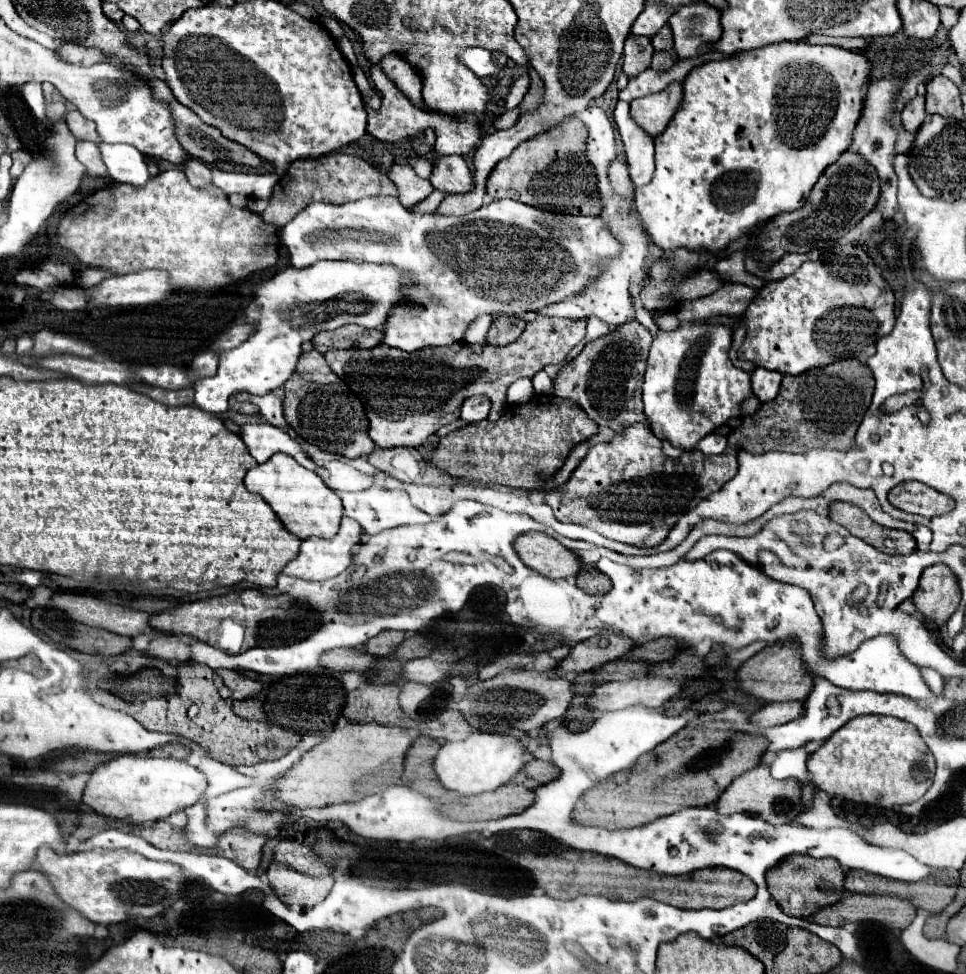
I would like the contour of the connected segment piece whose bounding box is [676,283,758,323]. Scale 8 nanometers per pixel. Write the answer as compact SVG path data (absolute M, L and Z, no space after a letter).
M726 283L724 287L718 289L718 293L712 293L708 297L696 299L696 301L684 301L680 305L680 309L676 311L676 315L682 323L698 321L698 319L704 321L704 319L714 317L714 315L738 317L748 309L750 301L756 295L758 295L758 291L748 287L748 285Z

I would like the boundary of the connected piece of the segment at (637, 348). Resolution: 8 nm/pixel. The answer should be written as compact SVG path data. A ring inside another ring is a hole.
M628 321L620 325L612 339L600 337L588 343L582 353L564 365L554 379L554 395L572 401L582 407L586 415L602 427L610 427L614 433L622 433L628 425L650 421L642 409L642 381L646 371L646 357L652 343L652 335L638 321Z

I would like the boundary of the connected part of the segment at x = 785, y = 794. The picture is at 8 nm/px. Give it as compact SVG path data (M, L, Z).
M758 765L758 767L750 769L750 771L746 771L744 775L736 777L730 783L730 787L720 795L720 799L716 801L714 807L722 815L732 815L732 813L758 815L758 817L762 817L770 825L790 823L804 809L802 799L800 799L800 785L798 785L798 781L792 781L792 779L776 781L770 775L768 767L762 767L762 765Z

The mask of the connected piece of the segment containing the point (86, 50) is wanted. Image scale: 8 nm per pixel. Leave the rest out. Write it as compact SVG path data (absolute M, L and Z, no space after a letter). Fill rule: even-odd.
M62 43L56 49L56 53L62 55L64 61L70 61L74 65L94 65L94 63L100 63L106 59L102 51L92 49L92 47L82 47L76 43Z

